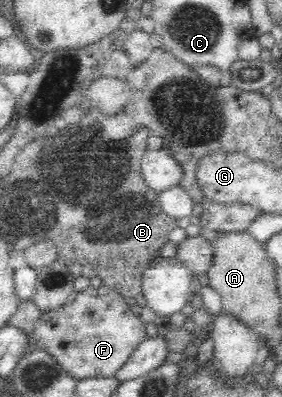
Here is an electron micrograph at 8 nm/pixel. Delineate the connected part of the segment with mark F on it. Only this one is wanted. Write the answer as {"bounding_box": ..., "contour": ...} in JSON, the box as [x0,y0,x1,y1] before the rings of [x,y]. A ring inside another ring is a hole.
{"bounding_box":[32,283,147,380],"contour":[[[102,283],[96,288],[87,286],[82,290],[74,290],[69,299],[57,309],[42,312],[37,321],[32,336],[33,346],[49,353],[55,361],[73,379],[80,380],[86,377],[113,377],[125,365],[125,362],[137,349],[137,345],[147,336],[145,323],[140,315],[133,313],[131,305],[125,301],[125,296],[110,285]]]}

